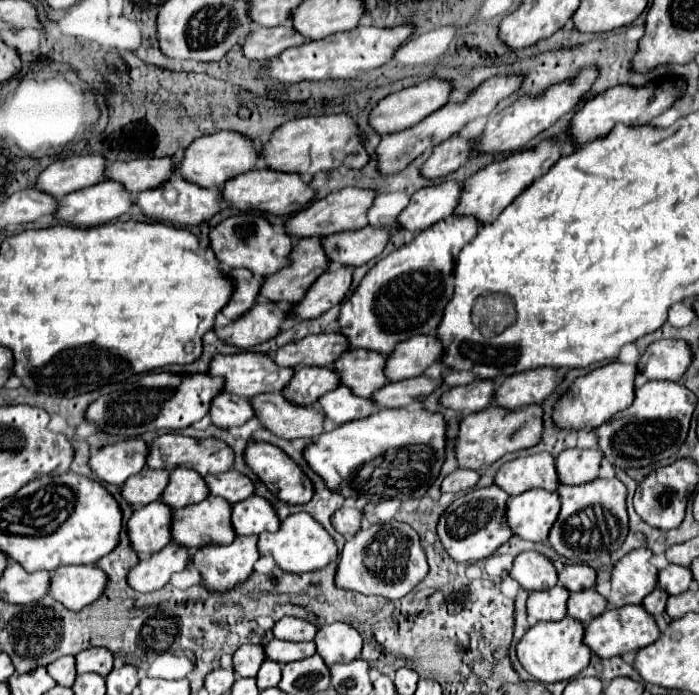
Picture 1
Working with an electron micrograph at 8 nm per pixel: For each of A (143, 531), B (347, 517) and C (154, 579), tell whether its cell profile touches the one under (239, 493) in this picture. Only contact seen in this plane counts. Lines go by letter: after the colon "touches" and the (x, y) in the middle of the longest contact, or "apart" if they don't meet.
A: apart
B: apart
C: apart

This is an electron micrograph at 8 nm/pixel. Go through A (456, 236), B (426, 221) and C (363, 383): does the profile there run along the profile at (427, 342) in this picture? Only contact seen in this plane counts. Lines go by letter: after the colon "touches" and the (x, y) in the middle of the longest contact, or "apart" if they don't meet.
A: touches (409, 338)
B: apart
C: touches (384, 367)

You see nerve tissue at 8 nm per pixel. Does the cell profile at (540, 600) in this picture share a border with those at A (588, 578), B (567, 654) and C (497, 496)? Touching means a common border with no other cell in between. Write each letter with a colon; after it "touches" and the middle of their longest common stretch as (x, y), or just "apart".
A: touches (564, 587)
B: touches (549, 620)
C: apart

